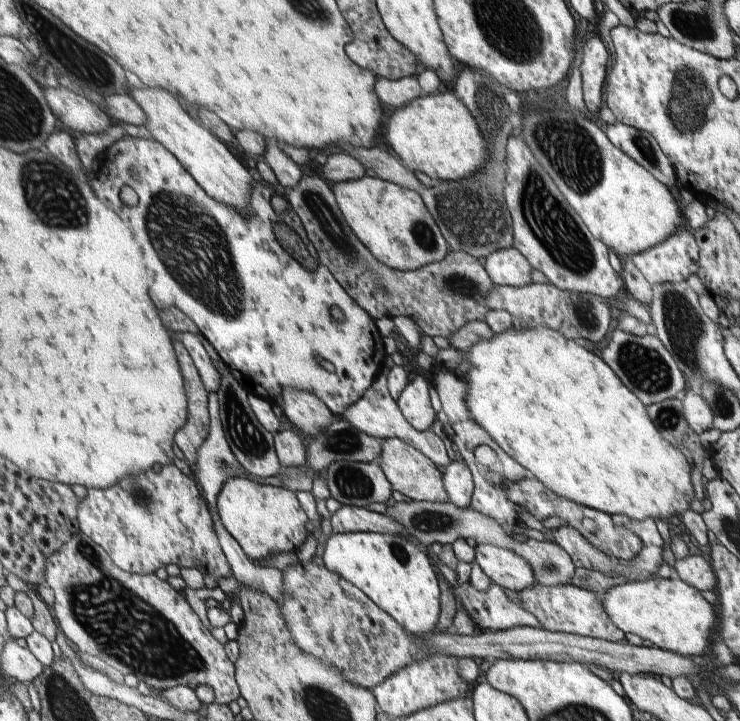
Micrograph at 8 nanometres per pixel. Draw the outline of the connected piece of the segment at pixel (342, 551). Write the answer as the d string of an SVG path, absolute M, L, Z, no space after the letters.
M343 533L330 536L323 562L326 568L362 589L406 631L422 636L437 631L441 590L428 556L408 537L378 533Z

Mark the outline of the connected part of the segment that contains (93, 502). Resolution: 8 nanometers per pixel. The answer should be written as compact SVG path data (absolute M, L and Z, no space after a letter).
M170 464L135 477L127 477L109 489L89 488L87 491L88 496L82 500L81 508L78 509L79 530L100 545L122 570L149 575L155 574L158 568L176 564L180 569L197 568L203 576L214 578L217 587L220 580L231 573L229 559L222 550L206 500L200 496L196 482L176 465Z

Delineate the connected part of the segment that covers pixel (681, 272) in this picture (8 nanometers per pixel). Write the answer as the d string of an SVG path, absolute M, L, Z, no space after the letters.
M684 226L673 237L631 257L651 285L681 283L699 269L698 243Z

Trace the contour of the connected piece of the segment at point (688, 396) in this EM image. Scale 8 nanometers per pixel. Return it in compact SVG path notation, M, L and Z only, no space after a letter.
M686 388L680 397L682 398L684 416L693 432L702 434L702 432L713 428L713 412L700 393Z

